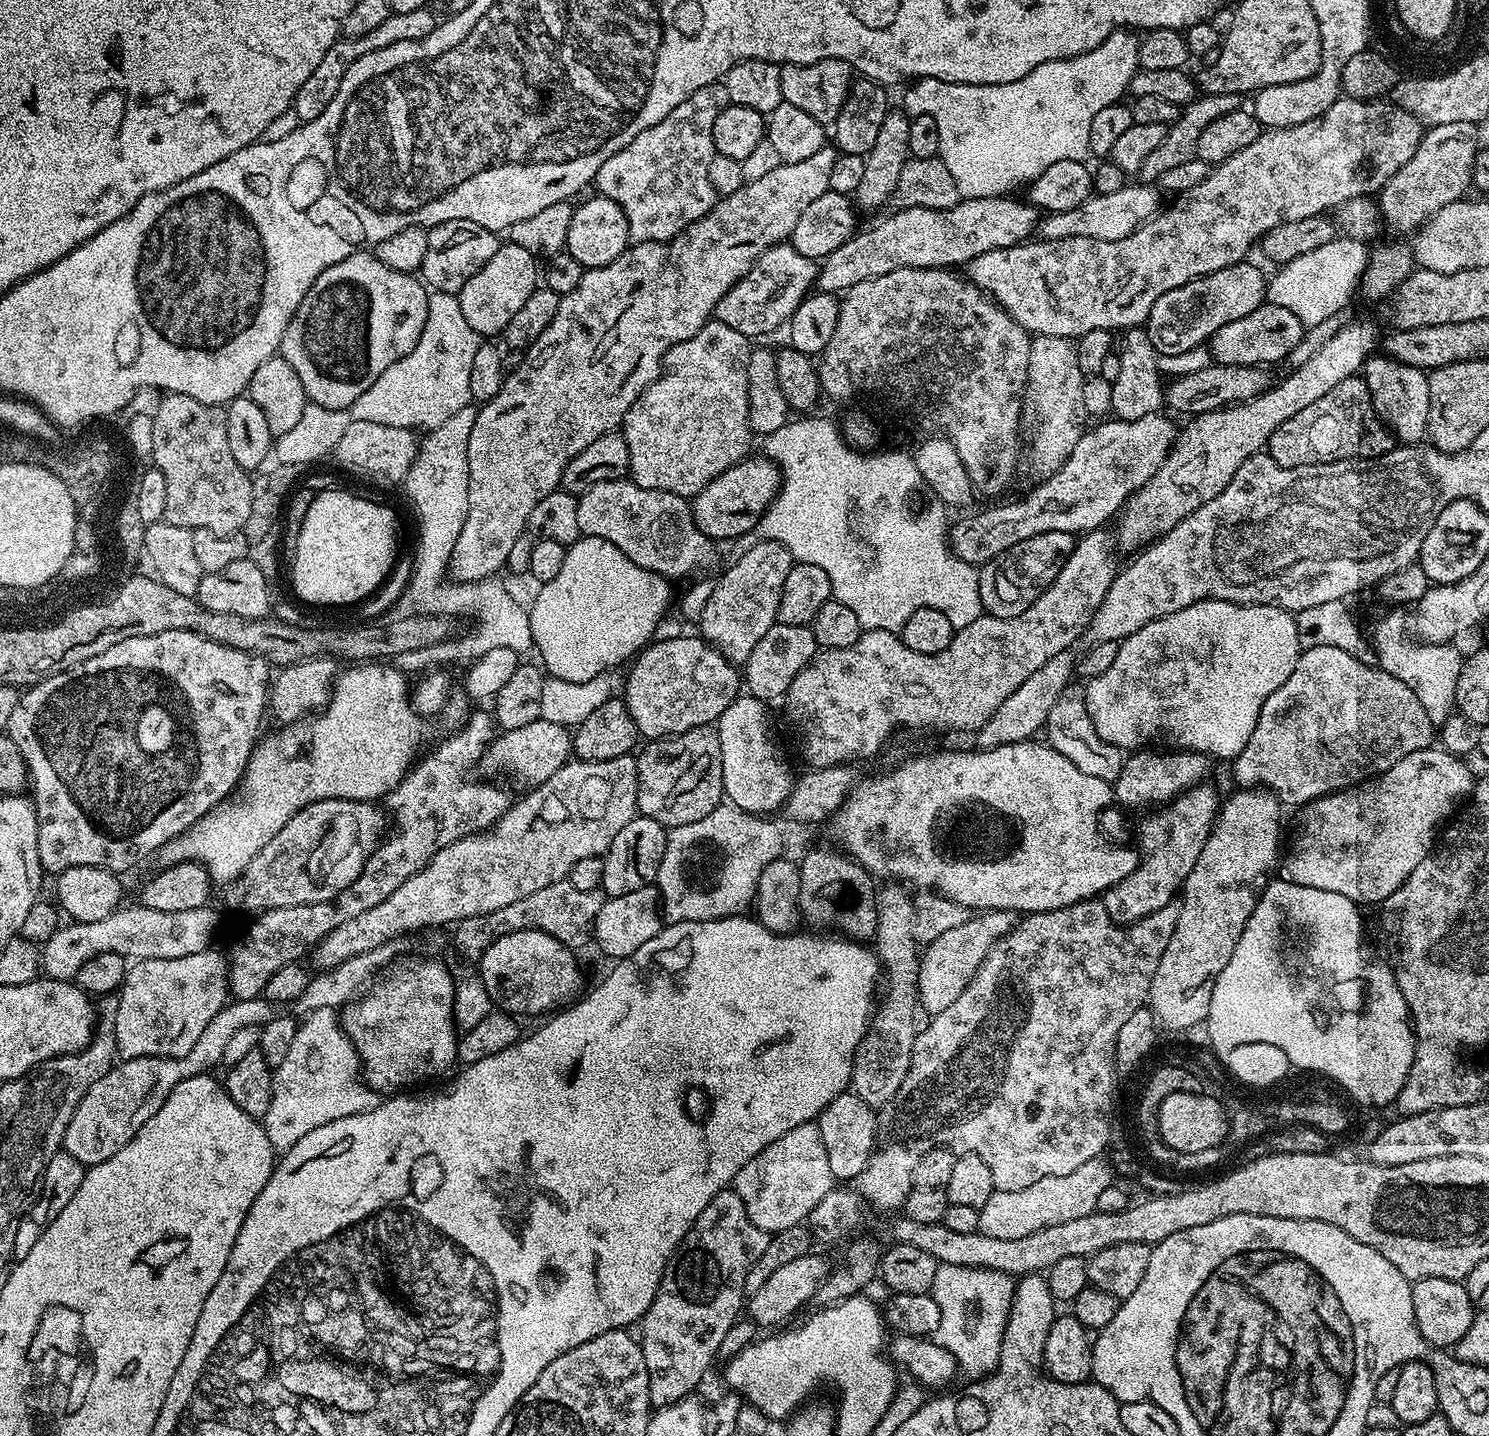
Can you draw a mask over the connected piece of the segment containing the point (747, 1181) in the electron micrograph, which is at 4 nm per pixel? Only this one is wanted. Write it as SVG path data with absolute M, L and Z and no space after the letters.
M812 1122L794 1126L794 1130L782 1134L778 1142L770 1142L766 1150L754 1154L754 1158L738 1170L734 1181L734 1191L742 1198L750 1222L770 1234L804 1224L810 1210L830 1194L833 1186L830 1158L826 1158L826 1146L822 1146L819 1127Z

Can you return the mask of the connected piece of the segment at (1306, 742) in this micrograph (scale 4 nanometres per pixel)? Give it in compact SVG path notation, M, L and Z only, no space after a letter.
M1335 646L1306 649L1301 651L1290 678L1266 698L1250 742L1236 755L1237 785L1263 786L1285 805L1303 806L1329 792L1355 788L1363 780L1381 776L1394 762L1414 754L1414 750L1433 747L1432 728L1434 721L1422 710L1418 694L1406 682L1398 682L1394 674L1386 674L1379 666L1364 665Z

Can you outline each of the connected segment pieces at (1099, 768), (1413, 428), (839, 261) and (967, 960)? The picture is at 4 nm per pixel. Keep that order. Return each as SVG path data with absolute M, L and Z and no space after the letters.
M1079 683L1069 684L1066 690L1054 702L1050 709L1050 718L1046 725L1046 740L1058 754L1070 758L1082 774L1090 774L1090 778L1102 778L1109 782L1115 782L1122 770L1126 756L1121 749L1113 744L1107 744L1102 738L1098 738L1098 730L1094 730L1094 722L1090 722L1090 714L1086 710L1084 701L1084 688Z
M1373 354L1364 362L1364 381L1372 395L1372 405L1393 437L1404 444L1419 444L1425 439L1430 414L1430 386L1425 369L1408 366L1383 354Z
M1007 195L974 198L973 200L961 199L960 203L946 210L896 208L893 216L878 221L869 232L857 231L855 236L842 242L838 250L834 250L819 261L815 287L822 292L843 294L849 288L858 286L858 282L866 282L870 278L882 278L882 274L890 274L890 270L895 268L947 268L952 270L957 266L968 265L974 258L978 258L978 254L986 250L998 250L1015 244L1023 244L1037 231L1038 209L1029 204L1027 199L1012 199L1016 198Z
M984 910L979 914L969 915L968 920L962 922L962 926L954 926L946 930L946 934L938 934L938 938L927 941L920 956L920 969L918 970L919 1007L923 1011L925 1008L929 1017L942 1014L942 1010L946 1010L946 1006L951 1006L958 998L958 994L962 994L962 990L970 986L986 954L990 954L994 945L1007 932L1011 932L1017 922L1017 917L1006 910Z

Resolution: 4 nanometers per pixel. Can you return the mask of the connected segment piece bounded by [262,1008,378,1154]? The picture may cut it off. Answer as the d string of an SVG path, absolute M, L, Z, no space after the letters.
M323 1008L307 1013L299 1021L286 1059L273 1071L270 1110L266 1110L262 1123L270 1146L283 1154L294 1142L306 1138L310 1130L338 1118L362 1114L377 1103L377 1093L365 1084L358 1054L340 1027L337 1009Z

